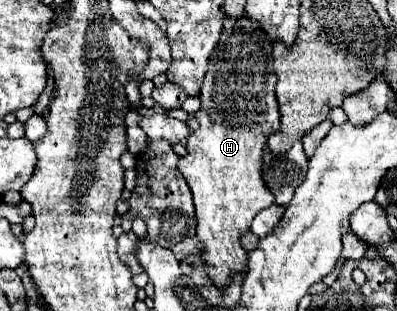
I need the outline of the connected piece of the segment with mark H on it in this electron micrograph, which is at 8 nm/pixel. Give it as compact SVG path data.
M225 19L223 23L223 33L221 33L221 39L217 43L217 47L213 49L211 57L209 57L209 71L205 73L205 81L203 81L203 87L201 87L201 93L199 93L199 99L201 99L201 109L193 115L199 123L199 129L195 129L189 139L187 139L187 155L179 159L177 163L177 169L179 173L187 179L189 187L191 187L191 192L193 196L193 201L195 201L195 217L197 217L197 239L199 243L203 245L203 251L201 251L201 259L205 261L205 271L209 275L209 279L215 283L215 287L219 291L225 291L225 287L231 283L231 277L233 277L233 271L241 271L241 273L247 273L247 255L249 251L243 249L241 245L241 237L245 233L249 233L249 225L253 221L253 217L263 211L267 205L271 205L275 201L273 193L267 189L261 173L261 165L263 165L263 147L267 143L267 137L277 133L281 129L279 125L279 111L277 111L277 97L275 97L275 71L273 71L273 65L271 65L271 41L267 41L265 33L261 29L255 29L255 25L251 25L247 19L241 19L241 21L233 21L233 19Z

